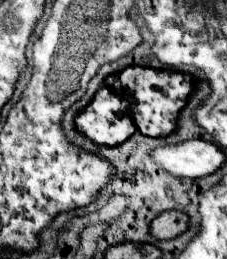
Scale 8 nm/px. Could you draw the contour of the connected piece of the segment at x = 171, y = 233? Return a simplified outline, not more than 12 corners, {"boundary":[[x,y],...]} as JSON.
{"boundary":[[180,210],[162,212],[150,224],[150,236],[170,240],[188,226]]}

